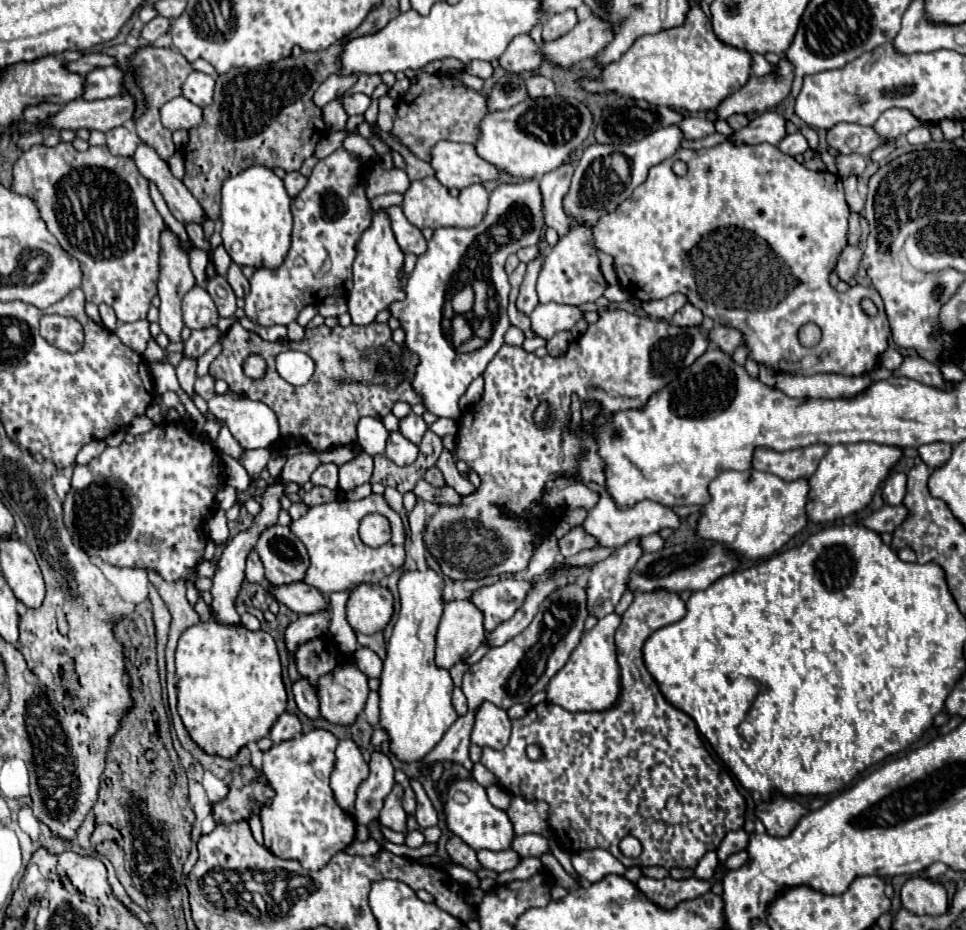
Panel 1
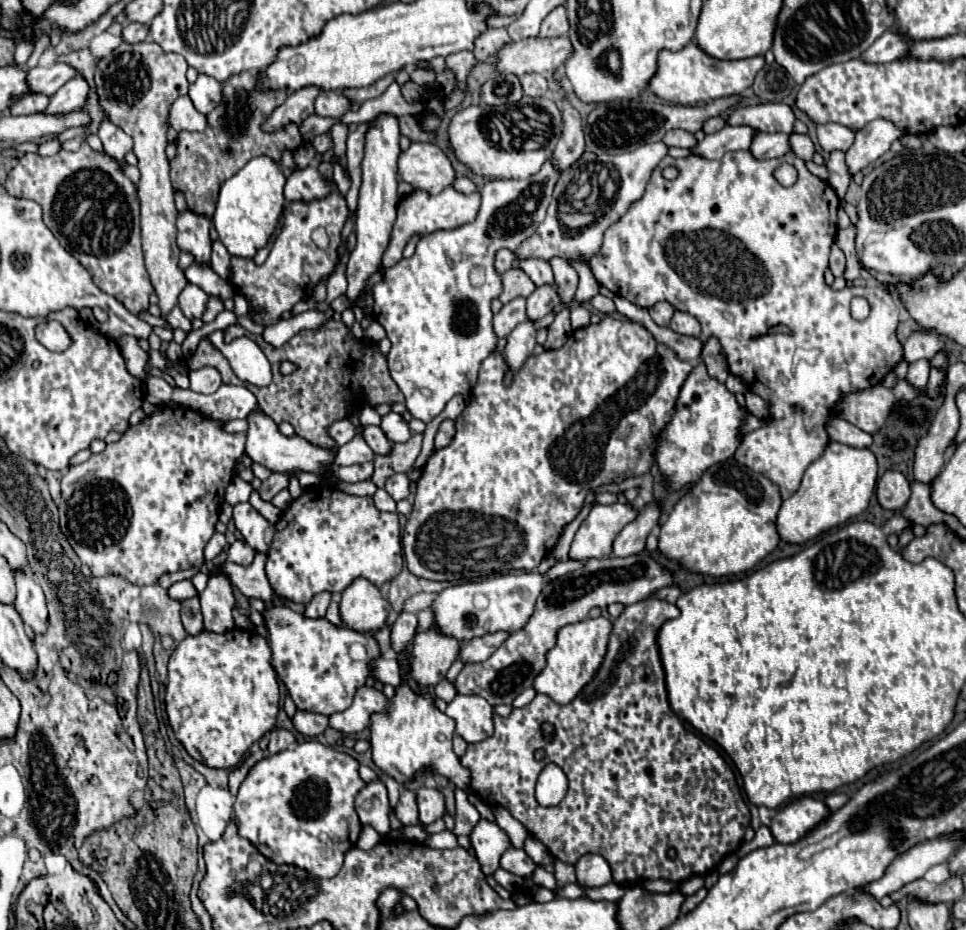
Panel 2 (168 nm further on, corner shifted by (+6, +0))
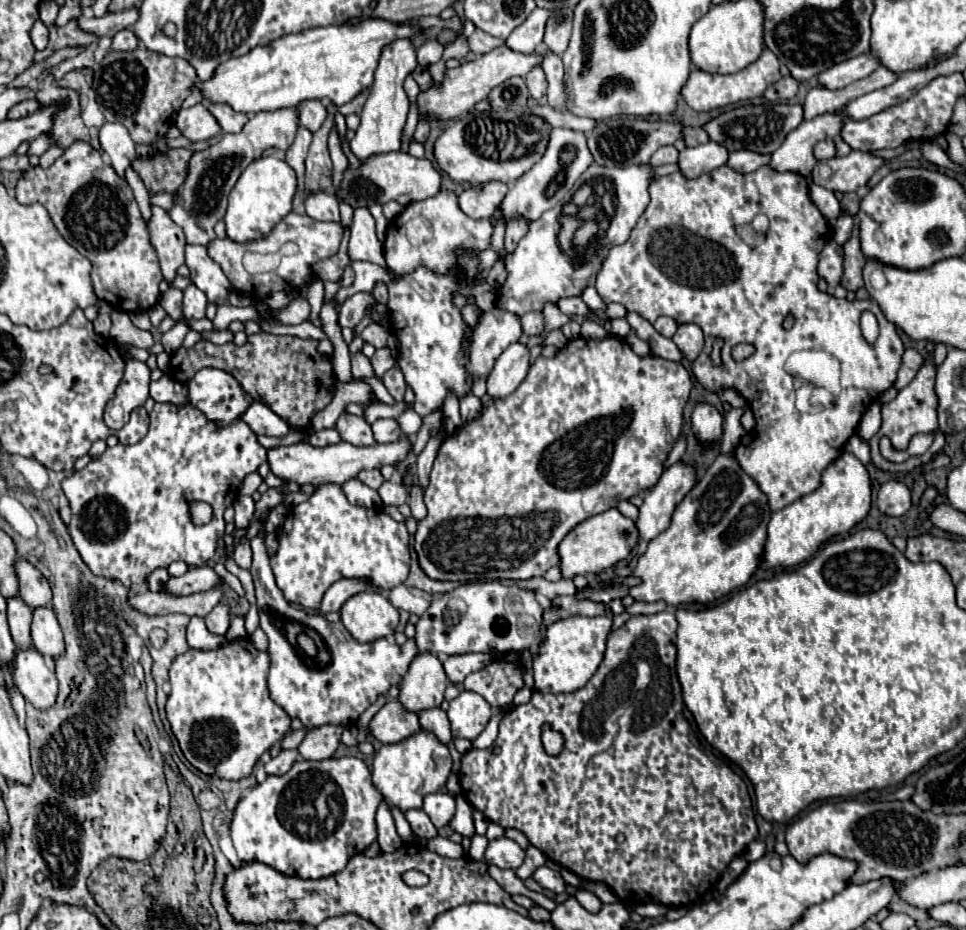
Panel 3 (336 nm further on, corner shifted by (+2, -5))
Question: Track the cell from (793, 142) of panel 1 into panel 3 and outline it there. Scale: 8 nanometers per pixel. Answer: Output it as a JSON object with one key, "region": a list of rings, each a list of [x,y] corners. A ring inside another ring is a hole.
{"region":[[[736,151],[736,153],[728,155],[726,165],[734,167],[734,171],[750,173],[750,171],[756,171],[758,167],[768,165],[768,159],[770,159],[768,155],[760,155],[760,153],[754,153],[754,151]]]}

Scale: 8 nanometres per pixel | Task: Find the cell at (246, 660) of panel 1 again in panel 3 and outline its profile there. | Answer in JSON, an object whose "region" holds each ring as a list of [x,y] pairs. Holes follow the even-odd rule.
{"region":[[[248,637],[212,651],[190,649],[174,659],[166,719],[184,757],[204,775],[230,781],[250,777],[262,753],[290,731],[290,717],[268,693],[268,663],[268,653],[258,651]]]}

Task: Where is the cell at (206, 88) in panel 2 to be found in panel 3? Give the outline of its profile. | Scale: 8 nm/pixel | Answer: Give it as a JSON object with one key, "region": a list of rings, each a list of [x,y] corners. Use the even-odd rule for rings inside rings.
{"region":[[[206,103],[206,107],[212,111],[216,121],[224,129],[224,133],[238,133],[238,131],[242,131],[244,123],[248,121],[248,115],[242,115],[242,113],[234,111],[232,107],[226,107],[224,103],[216,103],[216,105]]]}

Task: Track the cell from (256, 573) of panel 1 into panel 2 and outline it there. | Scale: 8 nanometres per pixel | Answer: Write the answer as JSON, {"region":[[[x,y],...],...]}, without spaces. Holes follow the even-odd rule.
{"region":[[[236,540],[228,548],[228,560],[234,564],[240,564],[240,566],[250,566],[250,562],[254,560],[254,554],[256,552],[242,540]]]}

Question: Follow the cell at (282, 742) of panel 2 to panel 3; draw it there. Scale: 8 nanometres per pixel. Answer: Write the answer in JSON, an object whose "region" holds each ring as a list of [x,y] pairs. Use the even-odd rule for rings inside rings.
{"region":[[[292,749],[292,751],[282,751],[278,757],[274,757],[272,761],[268,761],[264,765],[264,771],[268,775],[284,775],[286,771],[290,771],[290,767],[294,765],[294,761],[298,759],[298,751]]]}

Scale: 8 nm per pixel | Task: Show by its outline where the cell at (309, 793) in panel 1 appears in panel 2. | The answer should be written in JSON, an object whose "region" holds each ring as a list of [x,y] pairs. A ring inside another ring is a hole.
{"region":[[[306,740],[292,750],[270,754],[252,766],[240,784],[234,804],[238,832],[274,864],[294,864],[318,878],[332,878],[342,868],[344,854],[356,846],[360,836],[362,826],[354,810],[354,798],[362,788],[364,780],[358,776],[358,762],[354,758],[350,760],[348,754],[324,746],[318,740]]]}

